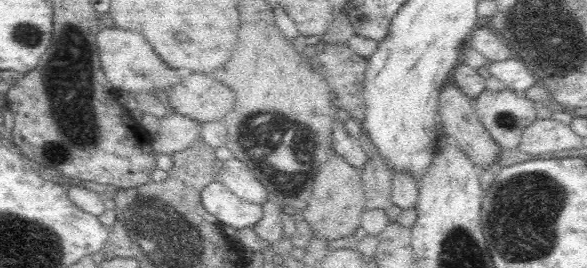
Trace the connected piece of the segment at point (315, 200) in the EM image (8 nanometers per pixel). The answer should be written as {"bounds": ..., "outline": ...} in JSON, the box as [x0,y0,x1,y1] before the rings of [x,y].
{"bounds":[303,154,366,241],"outline":[[[331,154],[331,158],[319,166],[315,174],[315,188],[309,206],[303,210],[305,222],[315,237],[334,241],[354,234],[361,226],[361,216],[366,209],[366,199],[362,186],[360,170],[351,166],[339,154]]]}

